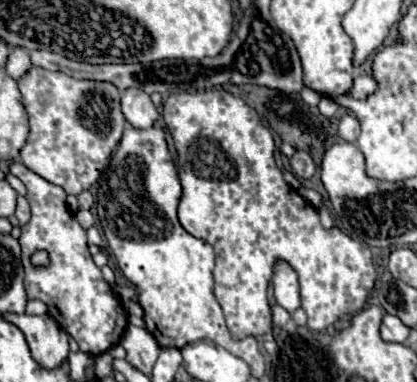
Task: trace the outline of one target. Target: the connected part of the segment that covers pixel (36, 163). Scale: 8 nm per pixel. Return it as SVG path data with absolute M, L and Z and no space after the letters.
M31 68L19 80L19 90L31 126L19 162L47 182L61 186L67 194L77 196L91 188L99 180L127 124L119 106L119 90L109 82L77 80L43 68Z

